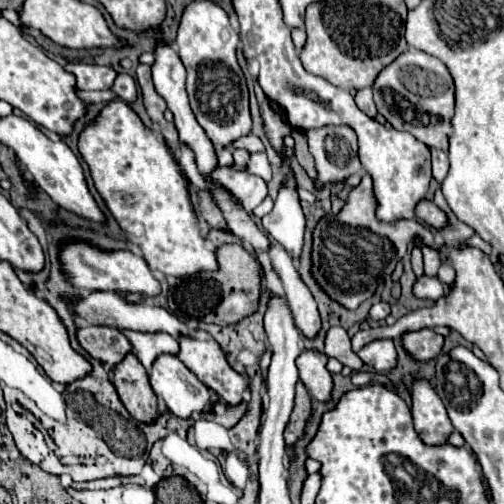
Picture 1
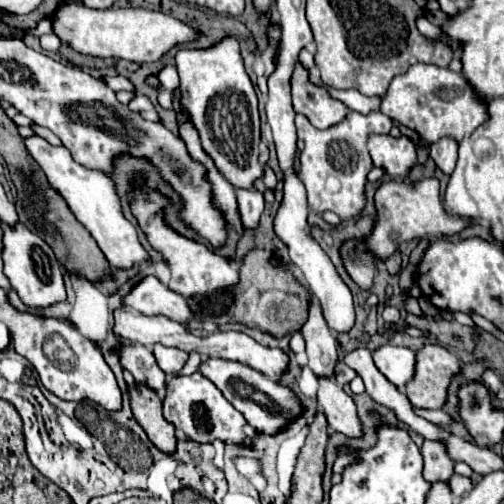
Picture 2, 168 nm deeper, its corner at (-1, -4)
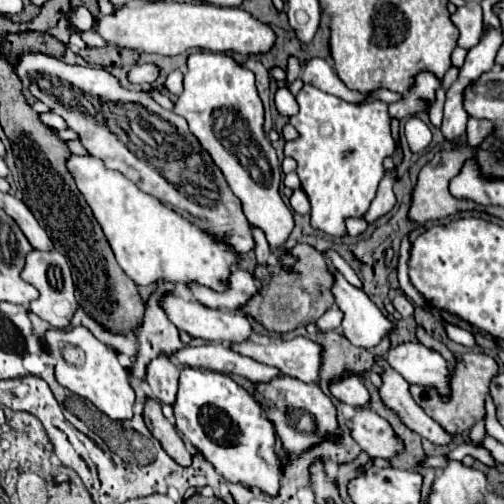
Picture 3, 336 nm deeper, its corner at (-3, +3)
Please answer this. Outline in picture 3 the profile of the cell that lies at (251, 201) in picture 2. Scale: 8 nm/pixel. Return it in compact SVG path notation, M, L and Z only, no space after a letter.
M254 228L254 240L256 240L256 258L260 266L268 266L268 258L270 258L270 246L266 244L266 236L262 236L262 232L258 232L258 228Z

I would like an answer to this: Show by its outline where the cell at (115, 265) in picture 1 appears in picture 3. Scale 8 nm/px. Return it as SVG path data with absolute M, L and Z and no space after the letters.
M174 294L164 298L164 308L174 326L182 332L188 332L192 338L234 344L250 340L256 334L248 316L244 314L212 310L198 302L186 302Z

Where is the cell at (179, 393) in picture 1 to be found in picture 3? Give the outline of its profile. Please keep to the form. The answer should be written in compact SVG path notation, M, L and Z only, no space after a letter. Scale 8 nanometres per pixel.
M184 366L180 372L178 404L174 404L174 416L178 432L190 440L228 482L242 484L246 488L258 488L268 496L278 496L282 466L274 452L274 426L262 414L262 408L252 398L252 394L236 384L230 376Z

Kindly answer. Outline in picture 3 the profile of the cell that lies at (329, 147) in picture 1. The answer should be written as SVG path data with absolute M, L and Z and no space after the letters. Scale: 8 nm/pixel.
M306 84L296 96L300 112L290 116L288 122L298 130L298 138L286 142L284 154L298 162L296 174L300 176L302 190L308 194L312 210L312 228L330 236L344 238L346 220L362 218L376 196L376 188L384 178L382 162L394 152L390 134L388 106L380 100L366 104L348 104L338 96L322 92Z

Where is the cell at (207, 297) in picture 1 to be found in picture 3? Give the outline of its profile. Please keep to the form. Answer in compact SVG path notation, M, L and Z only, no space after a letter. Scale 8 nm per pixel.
M296 244L290 252L298 256L298 272L294 272L294 276L286 276L286 272L282 272L282 276L274 274L268 286L262 286L262 294L254 296L254 300L250 300L250 304L244 308L244 312L260 322L268 332L284 334L300 324L316 322L334 304L334 270L326 256L308 244Z

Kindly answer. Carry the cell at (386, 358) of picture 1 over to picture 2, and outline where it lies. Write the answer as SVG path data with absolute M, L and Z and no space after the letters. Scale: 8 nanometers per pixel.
M382 345L376 351L372 351L372 359L378 367L378 371L400 389L412 379L412 367L414 367L414 351L408 347L396 347L396 345Z

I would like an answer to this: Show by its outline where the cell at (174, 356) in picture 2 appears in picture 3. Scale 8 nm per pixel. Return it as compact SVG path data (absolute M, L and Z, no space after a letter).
M204 344L204 346L186 346L178 350L176 360L184 366L206 368L220 374L240 376L250 382L270 382L282 372L278 368L260 364L248 356L242 356L230 348L230 344Z

